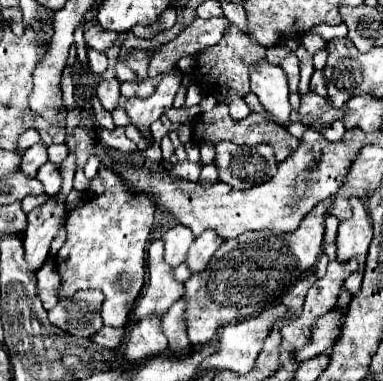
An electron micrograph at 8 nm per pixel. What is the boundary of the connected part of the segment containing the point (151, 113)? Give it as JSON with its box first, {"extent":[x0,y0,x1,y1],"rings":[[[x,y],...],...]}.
{"extent":[125,68,183,126],"rings":[[[173,68],[173,74],[163,76],[163,80],[159,82],[159,86],[155,88],[155,92],[147,98],[147,100],[139,100],[139,98],[131,98],[125,104],[125,110],[131,118],[133,126],[149,126],[153,124],[165,110],[169,110],[173,106],[173,98],[181,86],[181,78],[183,72],[179,68]]]}

